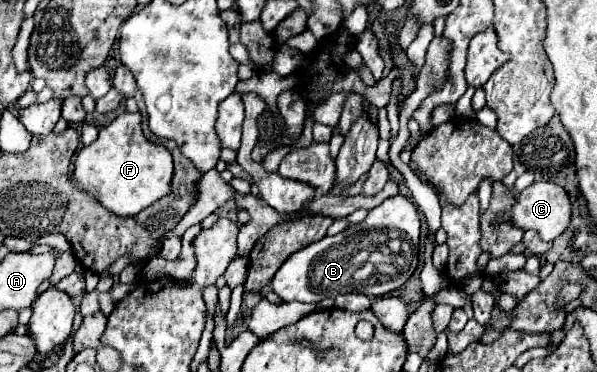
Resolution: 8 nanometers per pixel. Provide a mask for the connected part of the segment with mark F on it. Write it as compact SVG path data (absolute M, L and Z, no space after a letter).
M124 112L112 124L100 130L96 142L78 152L72 178L84 192L114 214L136 216L170 192L172 172L174 166L170 152L160 144L152 144L144 136L140 114Z

